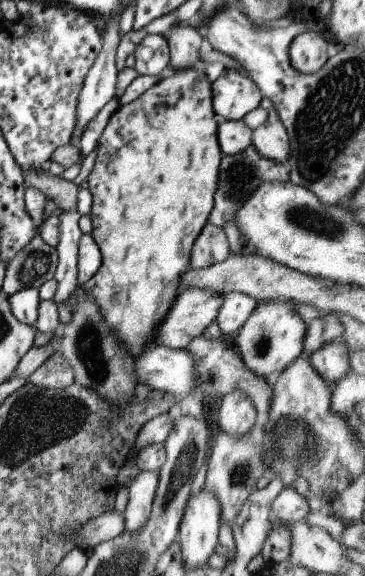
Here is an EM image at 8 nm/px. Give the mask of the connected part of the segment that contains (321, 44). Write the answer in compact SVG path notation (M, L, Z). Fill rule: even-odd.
M316 31L299 33L290 42L288 59L290 65L306 75L316 73L327 61L328 42Z

